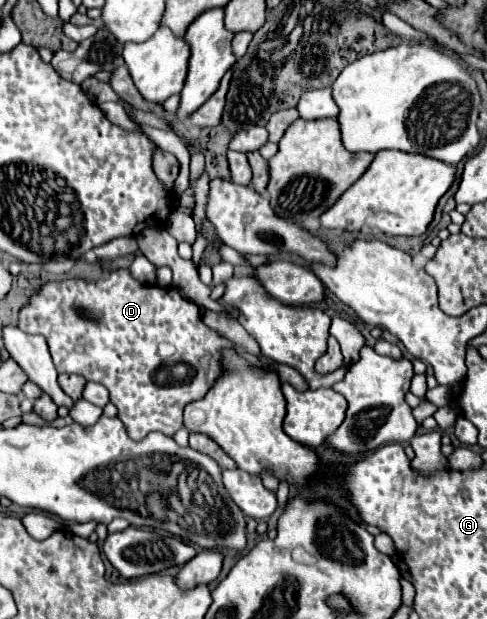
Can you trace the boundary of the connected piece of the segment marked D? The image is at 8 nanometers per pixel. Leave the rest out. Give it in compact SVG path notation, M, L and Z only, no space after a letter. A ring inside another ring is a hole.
M128 269L112 271L106 279L98 279L94 283L70 279L42 285L34 299L20 311L18 327L28 335L46 337L58 373L82 375L88 381L104 385L110 393L110 401L118 407L118 419L126 425L130 437L138 441L152 431L160 431L164 435L176 433L182 427L182 411L188 401L202 399L220 379L224 371L220 367L220 351L236 347L230 339L210 329L202 321L198 305L182 297L174 287L138 283L128 275ZM176 363L190 365L194 369L194 377L182 385L160 385L154 379L158 371Z

